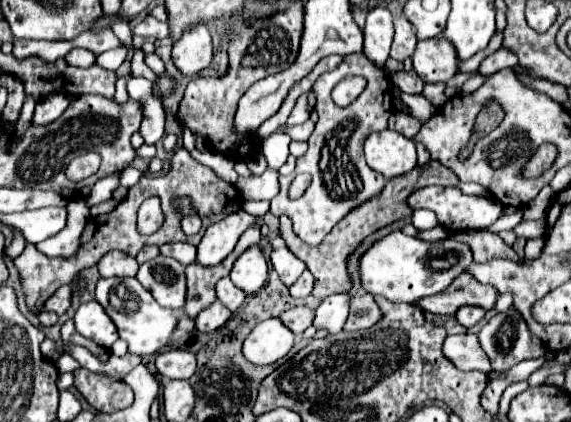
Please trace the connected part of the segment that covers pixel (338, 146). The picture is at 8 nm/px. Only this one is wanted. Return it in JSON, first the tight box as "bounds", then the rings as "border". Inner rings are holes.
{"bounds":[271,55,393,247],"border":[[[365,55],[343,57],[343,63],[337,69],[321,75],[315,81],[313,93],[317,97],[315,111],[319,113],[319,121],[317,121],[315,131],[309,137],[309,151],[297,159],[297,165],[293,171],[293,175],[311,173],[313,181],[301,199],[291,201],[287,195],[289,193],[287,181],[291,179],[281,179],[281,191],[271,201],[271,213],[277,217],[285,213],[293,221],[293,231],[305,243],[313,247],[319,245],[325,239],[325,235],[331,231],[331,227],[335,227],[353,207],[375,197],[385,187],[385,177],[373,171],[365,163],[363,141],[373,131],[387,129],[387,119],[393,113],[393,93],[391,91],[393,91],[391,81],[387,81],[385,73],[373,67]],[[351,73],[363,75],[367,79],[367,87],[371,89],[371,93],[361,93],[349,107],[337,107],[333,99],[329,97],[331,89],[339,83],[339,77],[345,77]]]}

